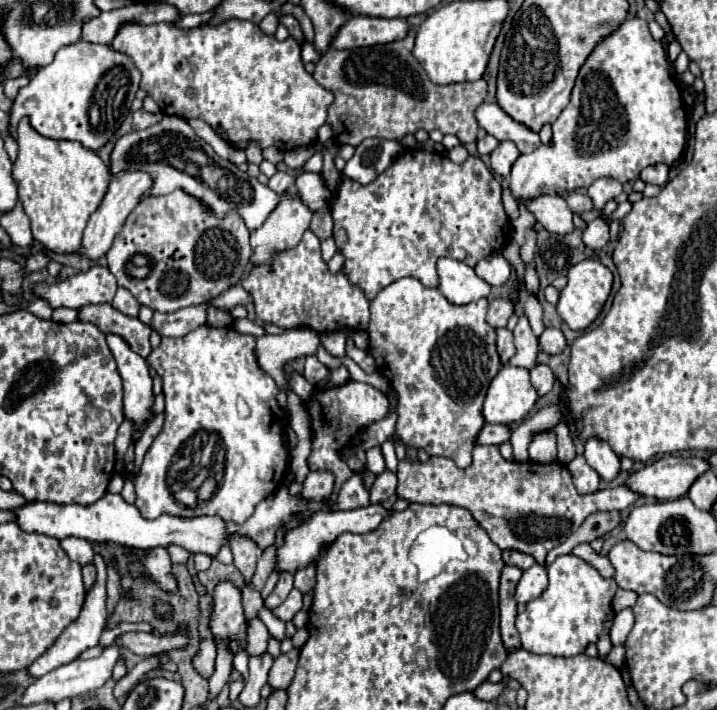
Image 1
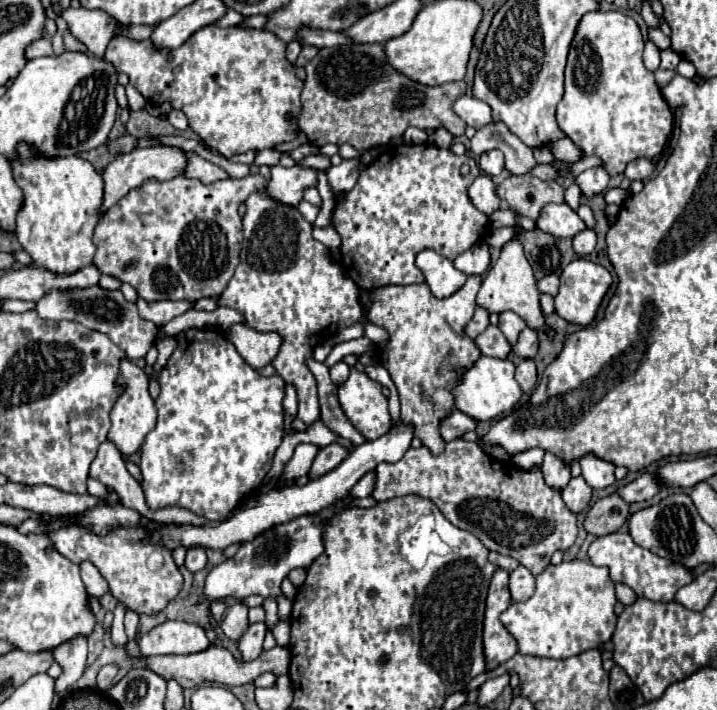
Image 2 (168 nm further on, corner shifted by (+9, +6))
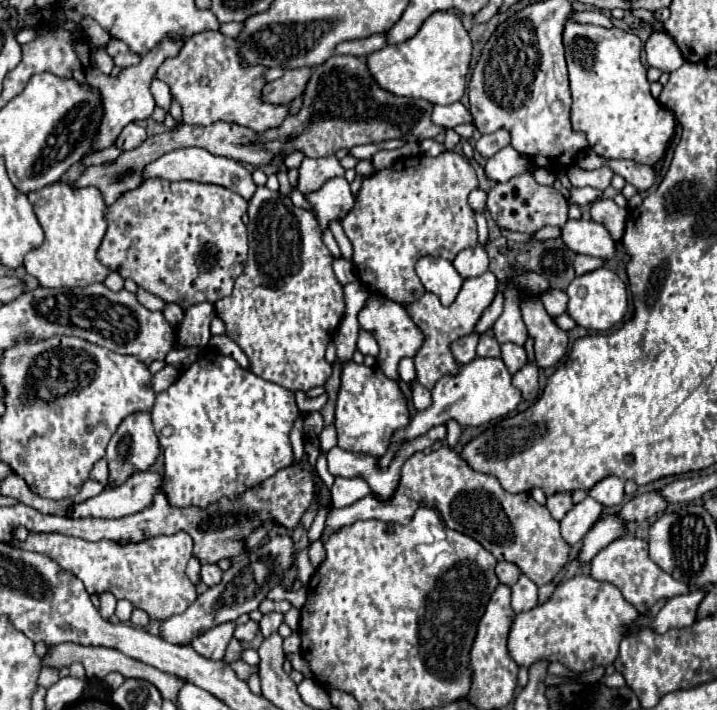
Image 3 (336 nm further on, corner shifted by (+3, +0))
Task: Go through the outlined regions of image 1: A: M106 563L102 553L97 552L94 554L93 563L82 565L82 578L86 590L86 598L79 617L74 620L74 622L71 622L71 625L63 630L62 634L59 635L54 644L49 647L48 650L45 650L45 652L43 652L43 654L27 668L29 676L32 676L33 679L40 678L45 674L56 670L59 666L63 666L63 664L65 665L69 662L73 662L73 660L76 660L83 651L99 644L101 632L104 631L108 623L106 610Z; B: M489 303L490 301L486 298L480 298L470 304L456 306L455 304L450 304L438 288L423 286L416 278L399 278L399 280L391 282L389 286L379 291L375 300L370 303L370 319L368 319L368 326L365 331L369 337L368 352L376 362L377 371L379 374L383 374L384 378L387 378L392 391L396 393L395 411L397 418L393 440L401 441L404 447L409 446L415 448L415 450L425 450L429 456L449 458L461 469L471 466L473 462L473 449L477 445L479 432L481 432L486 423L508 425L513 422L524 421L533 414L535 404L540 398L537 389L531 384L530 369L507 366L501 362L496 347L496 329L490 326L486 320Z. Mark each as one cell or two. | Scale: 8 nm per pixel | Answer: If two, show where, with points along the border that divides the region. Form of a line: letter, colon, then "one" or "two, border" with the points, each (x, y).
A: two, border (94, 562), (96, 575), (92, 586), (86, 591)
B: two, border (503, 364), (490, 380), (486, 390), (481, 410), (486, 422)

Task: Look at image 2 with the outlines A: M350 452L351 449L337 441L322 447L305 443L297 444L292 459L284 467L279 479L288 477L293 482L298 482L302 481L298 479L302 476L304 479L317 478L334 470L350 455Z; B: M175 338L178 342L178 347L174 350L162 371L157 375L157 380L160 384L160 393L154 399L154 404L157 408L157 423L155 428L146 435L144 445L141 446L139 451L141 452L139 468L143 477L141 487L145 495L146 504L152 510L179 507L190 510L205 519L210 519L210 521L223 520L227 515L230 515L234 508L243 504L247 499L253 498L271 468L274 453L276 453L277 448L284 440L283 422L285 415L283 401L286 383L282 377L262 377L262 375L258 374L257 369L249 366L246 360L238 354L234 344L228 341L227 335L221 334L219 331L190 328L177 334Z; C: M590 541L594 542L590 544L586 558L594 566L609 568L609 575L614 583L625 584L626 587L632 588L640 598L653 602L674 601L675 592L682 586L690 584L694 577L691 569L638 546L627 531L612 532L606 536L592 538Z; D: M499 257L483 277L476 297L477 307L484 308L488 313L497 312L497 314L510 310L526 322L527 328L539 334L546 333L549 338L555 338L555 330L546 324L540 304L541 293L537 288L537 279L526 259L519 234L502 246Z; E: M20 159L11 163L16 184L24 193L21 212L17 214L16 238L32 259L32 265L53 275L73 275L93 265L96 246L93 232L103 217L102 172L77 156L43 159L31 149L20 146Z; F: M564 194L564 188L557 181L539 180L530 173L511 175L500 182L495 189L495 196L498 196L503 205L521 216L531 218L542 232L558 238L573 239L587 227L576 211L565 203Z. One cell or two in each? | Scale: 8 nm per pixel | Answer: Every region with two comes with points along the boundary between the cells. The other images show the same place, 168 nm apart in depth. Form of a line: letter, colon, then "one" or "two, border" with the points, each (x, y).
A: two, border (320, 447), (309, 467), (308, 477)
B: one
C: one
D: one
E: one
F: two, border (564, 203), (548, 203), (540, 211), (536, 222)

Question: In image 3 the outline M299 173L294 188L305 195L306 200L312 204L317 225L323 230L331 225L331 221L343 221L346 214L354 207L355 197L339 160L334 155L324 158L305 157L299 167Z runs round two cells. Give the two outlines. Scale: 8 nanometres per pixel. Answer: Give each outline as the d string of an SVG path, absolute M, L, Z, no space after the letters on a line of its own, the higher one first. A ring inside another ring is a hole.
M334 155L324 158L305 157L299 167L299 173L294 188L298 189L302 195L311 194L312 191L320 191L328 180L345 176L344 168Z
M345 176L328 180L320 191L312 191L305 197L312 204L317 225L322 230L328 228L331 221L343 221L355 204L355 197Z

